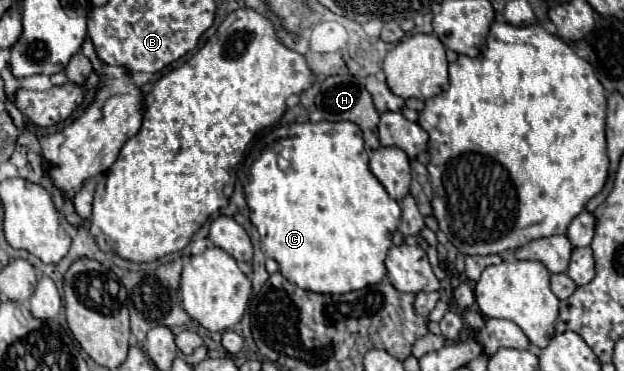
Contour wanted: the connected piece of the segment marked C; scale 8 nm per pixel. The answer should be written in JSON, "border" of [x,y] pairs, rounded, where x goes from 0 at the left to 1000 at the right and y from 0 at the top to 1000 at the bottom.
{"border":[[[490,326],[490,332],[474,332],[474,364],[471,369],[447,375],[426,394],[420,418],[404,439],[401,488],[397,488],[397,504],[391,504],[394,542],[401,558],[401,596],[413,612],[413,628],[420,644],[420,671],[423,671],[426,693],[439,698],[449,720],[449,736],[465,763],[474,763],[481,779],[516,792],[558,790],[558,784],[583,779],[590,768],[603,768],[619,741],[615,698],[622,687],[622,671],[628,666],[628,633],[641,601],[641,553],[619,520],[615,499],[596,472],[596,461],[590,456],[590,418],[577,418],[580,407],[583,407],[583,375],[580,375],[580,353],[571,332],[564,332],[564,326],[545,326],[545,332],[529,332],[529,326],[497,332],[497,326]]]}

